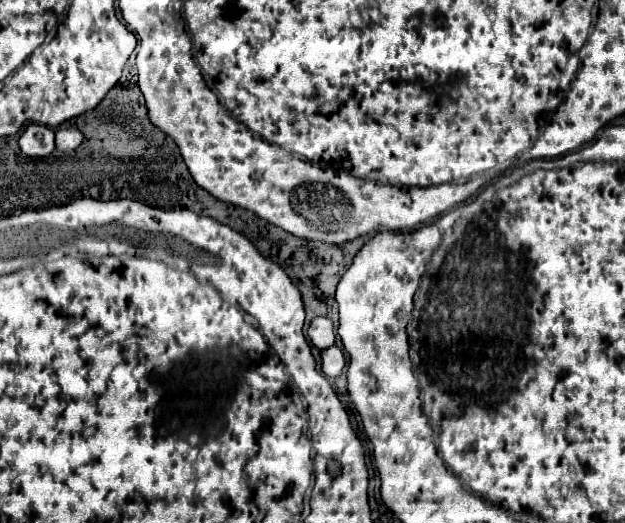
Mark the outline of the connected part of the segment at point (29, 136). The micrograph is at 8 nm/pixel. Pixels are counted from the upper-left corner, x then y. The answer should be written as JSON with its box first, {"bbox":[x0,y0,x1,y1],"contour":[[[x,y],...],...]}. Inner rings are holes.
{"bbox":[20,125,54,157],"contour":[[[28,125],[20,137],[20,149],[28,157],[46,157],[54,151],[54,131],[44,125]]]}

